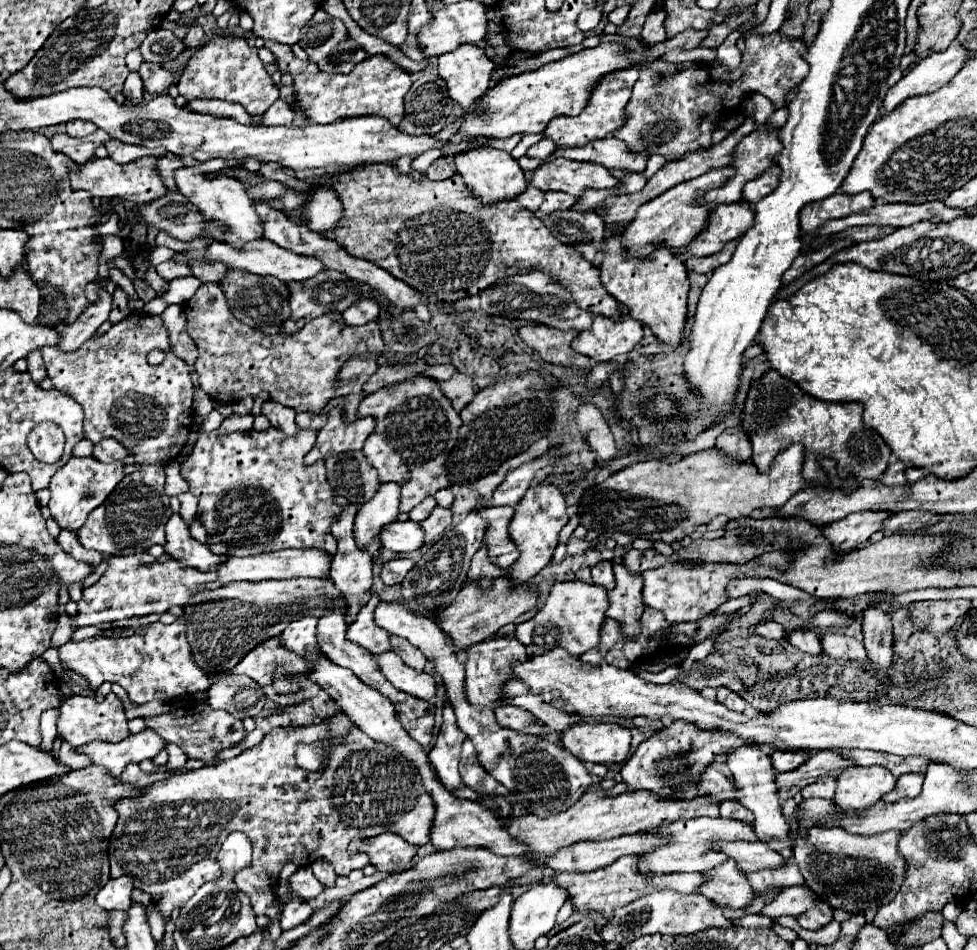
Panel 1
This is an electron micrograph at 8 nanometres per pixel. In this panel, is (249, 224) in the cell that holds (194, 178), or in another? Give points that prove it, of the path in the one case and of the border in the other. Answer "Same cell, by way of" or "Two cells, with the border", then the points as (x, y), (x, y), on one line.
Same cell, by way of (205, 187), (232, 207)

